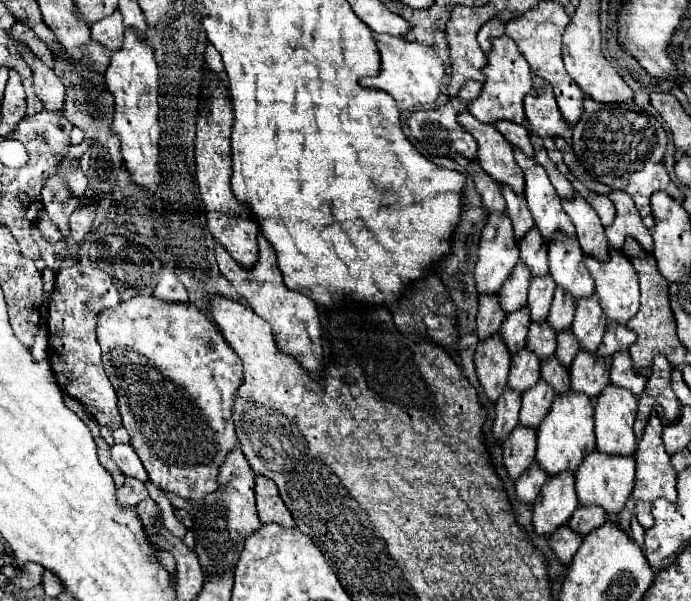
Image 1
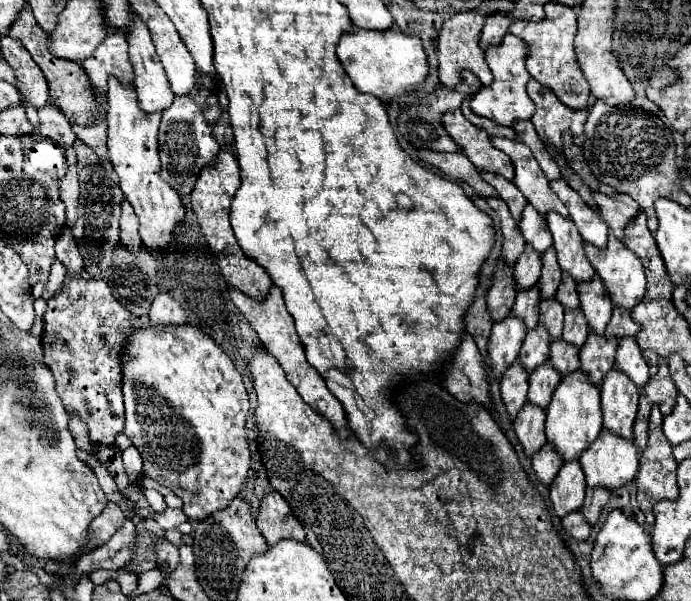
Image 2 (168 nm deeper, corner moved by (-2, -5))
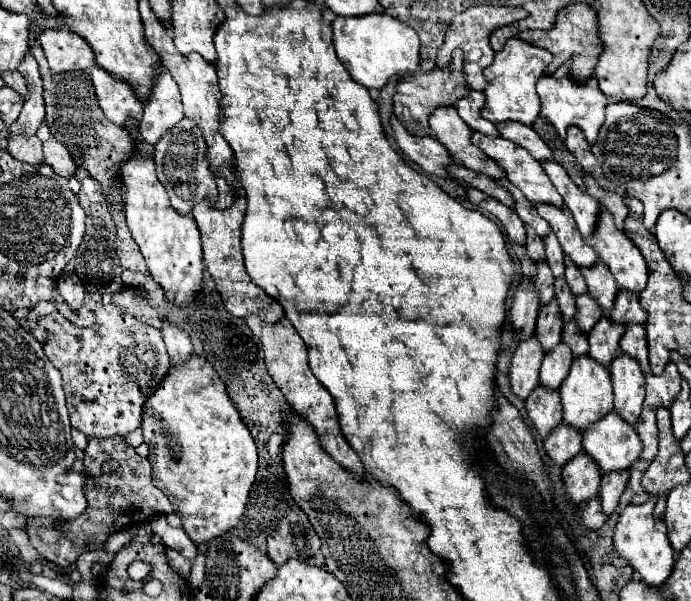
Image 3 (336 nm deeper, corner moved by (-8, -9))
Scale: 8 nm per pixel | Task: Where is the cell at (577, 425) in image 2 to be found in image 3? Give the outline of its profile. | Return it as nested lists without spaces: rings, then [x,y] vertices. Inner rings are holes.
[[[584,355],[582,359],[574,359],[568,379],[562,381],[560,399],[564,407],[564,423],[584,433],[588,427],[592,427],[596,421],[604,419],[612,411],[610,371],[606,371],[606,367],[598,367],[598,363],[594,363],[588,355]]]

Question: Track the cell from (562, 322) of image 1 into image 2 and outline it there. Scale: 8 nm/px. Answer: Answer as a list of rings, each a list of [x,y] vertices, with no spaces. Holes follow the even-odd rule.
[[[562,273],[562,283],[558,287],[556,299],[566,307],[566,309],[576,309],[580,305],[578,301],[578,291],[576,291],[576,281],[570,275]]]

